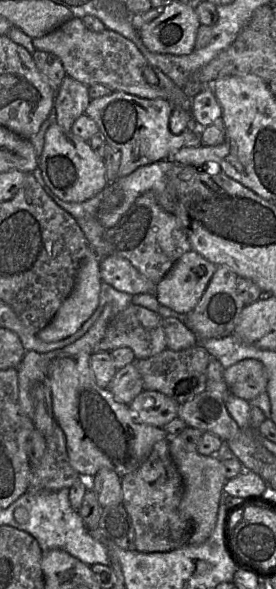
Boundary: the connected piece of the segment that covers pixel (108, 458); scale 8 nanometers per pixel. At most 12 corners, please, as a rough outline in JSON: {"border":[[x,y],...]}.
{"border":[[117,313],[78,340],[26,351],[21,411],[50,388],[69,463],[85,479],[139,468],[164,428],[96,384],[90,357]]}

